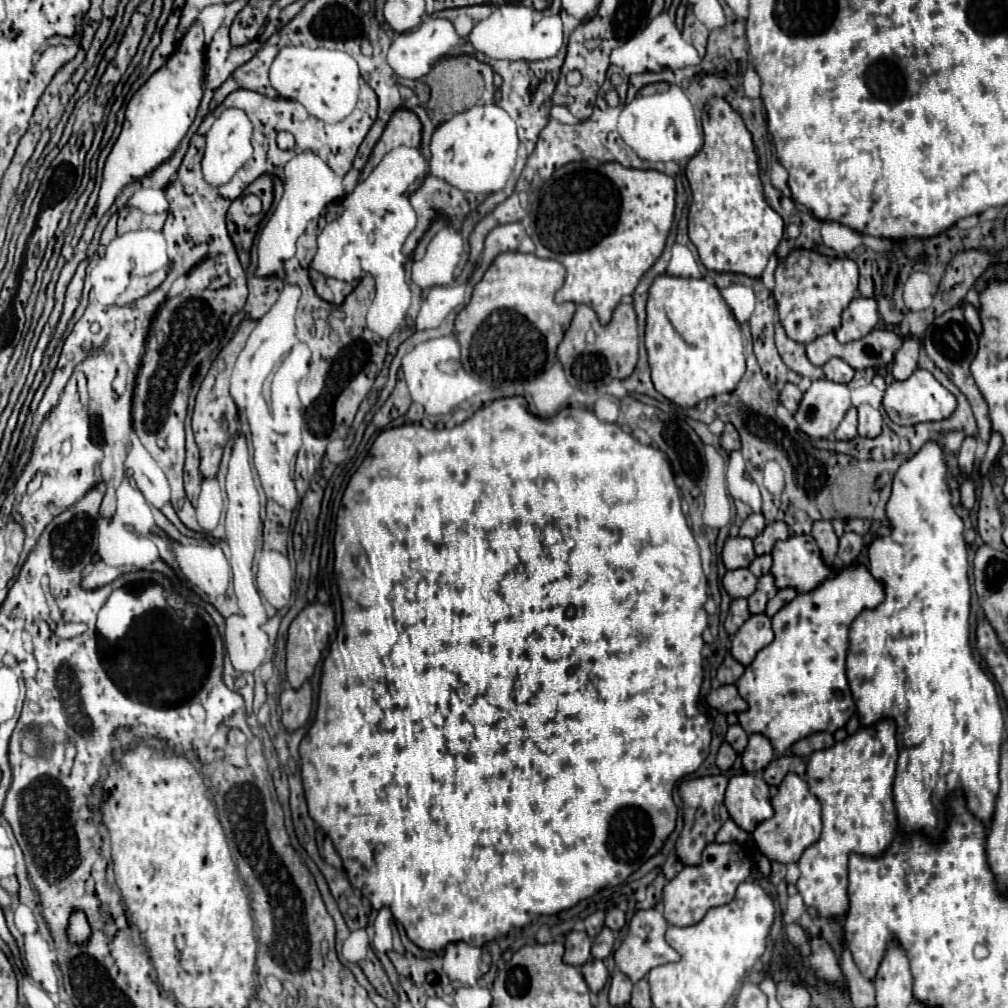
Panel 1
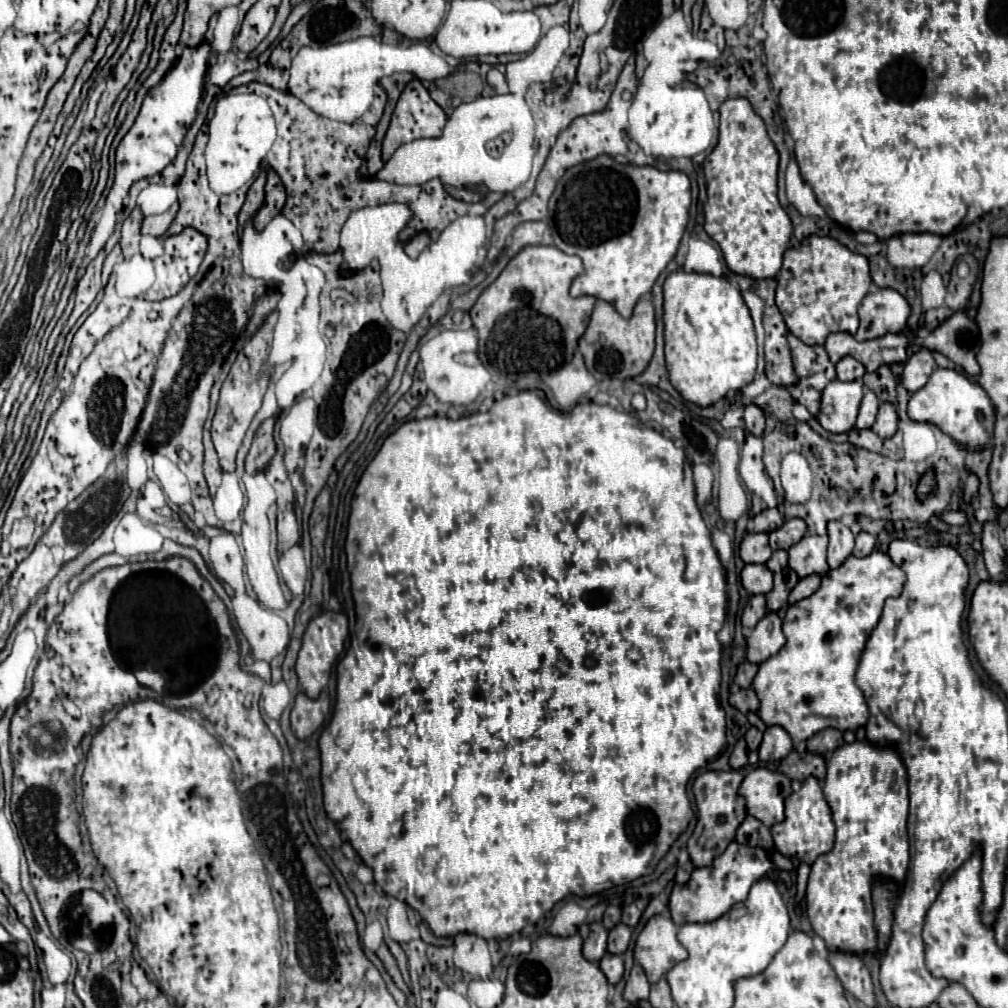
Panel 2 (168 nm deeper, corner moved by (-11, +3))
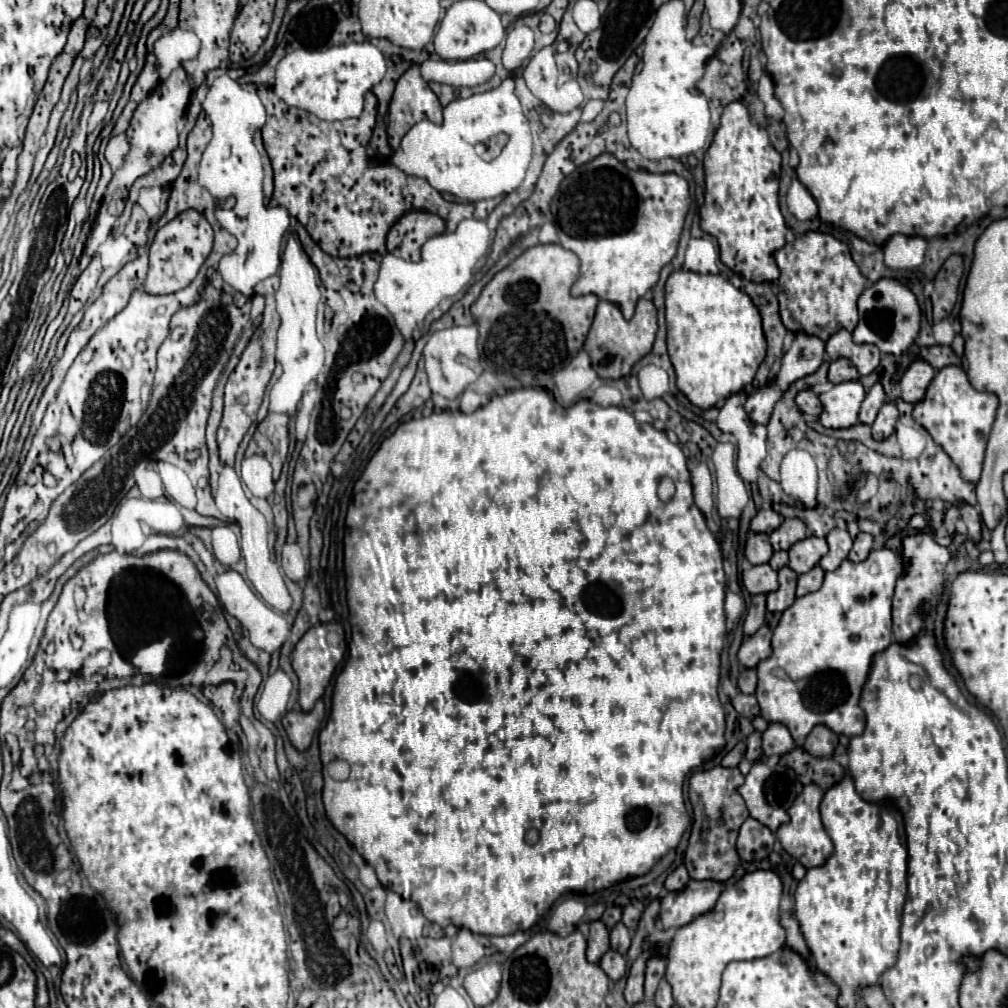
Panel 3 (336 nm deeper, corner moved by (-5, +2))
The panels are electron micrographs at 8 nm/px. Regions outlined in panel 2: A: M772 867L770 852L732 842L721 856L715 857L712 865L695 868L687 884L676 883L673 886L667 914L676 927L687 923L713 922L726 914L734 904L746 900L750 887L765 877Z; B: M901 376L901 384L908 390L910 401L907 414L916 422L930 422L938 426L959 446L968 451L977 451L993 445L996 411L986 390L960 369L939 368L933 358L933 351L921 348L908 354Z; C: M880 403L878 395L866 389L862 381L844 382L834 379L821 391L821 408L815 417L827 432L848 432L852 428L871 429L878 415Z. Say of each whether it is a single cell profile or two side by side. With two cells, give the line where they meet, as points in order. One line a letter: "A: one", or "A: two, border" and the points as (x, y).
A: one
B: two, border (937, 368), (930, 374), (925, 383), (911, 395)
C: two, border (866, 389), (858, 408), (855, 427)

